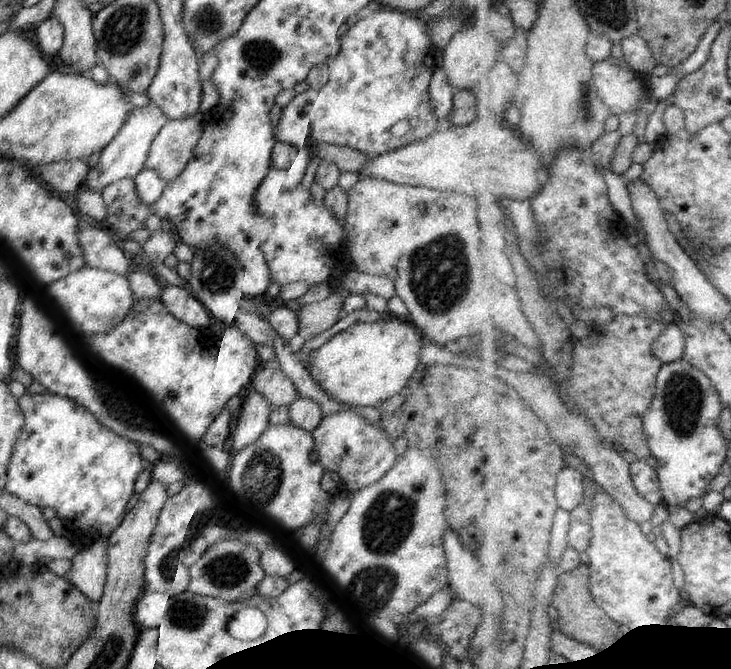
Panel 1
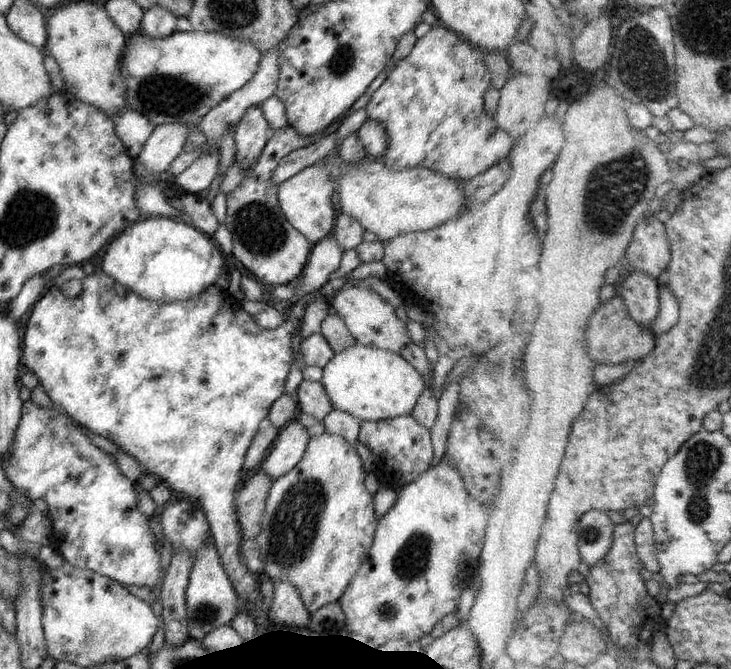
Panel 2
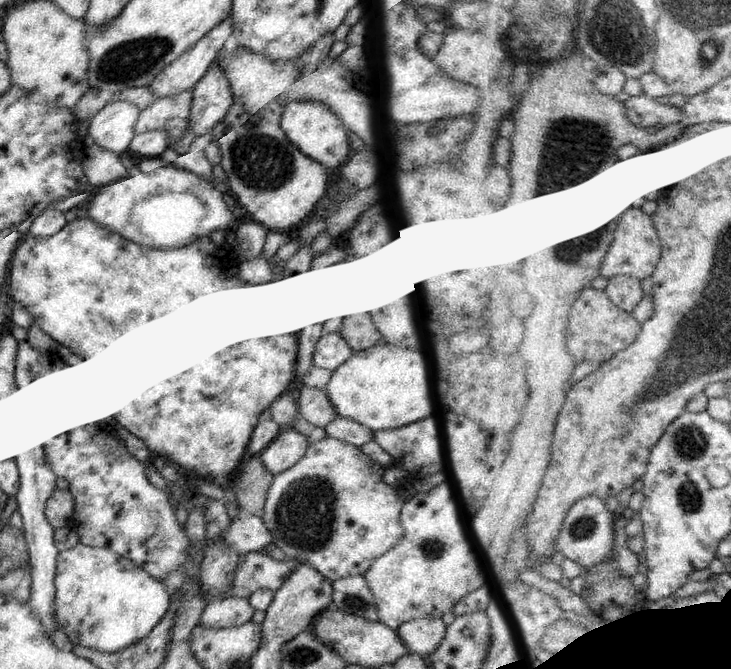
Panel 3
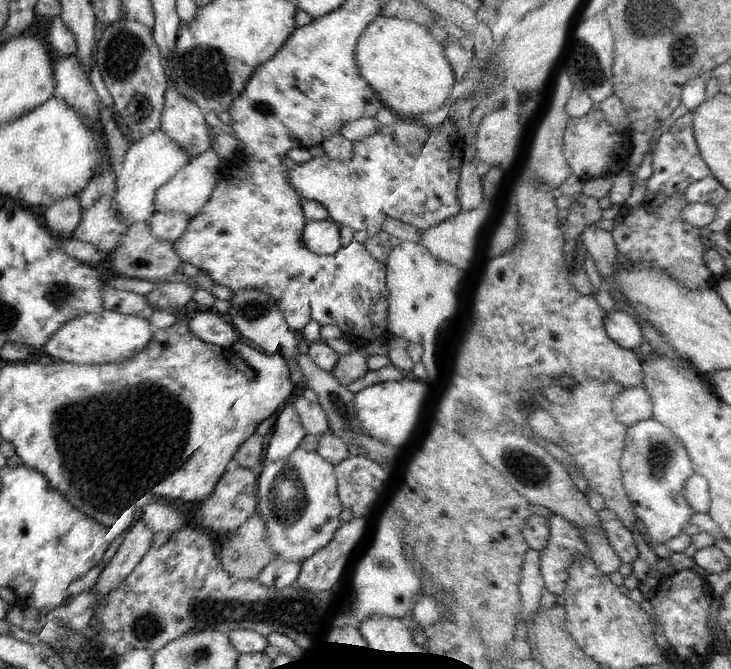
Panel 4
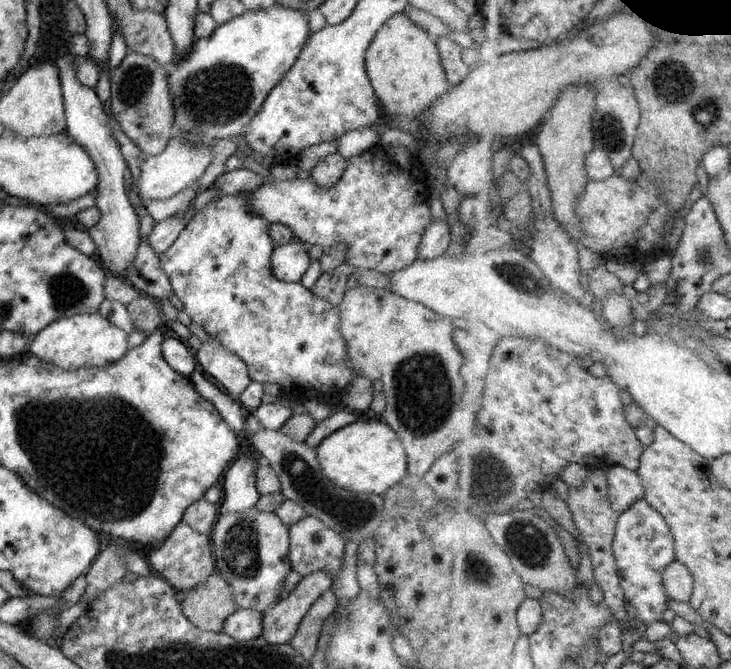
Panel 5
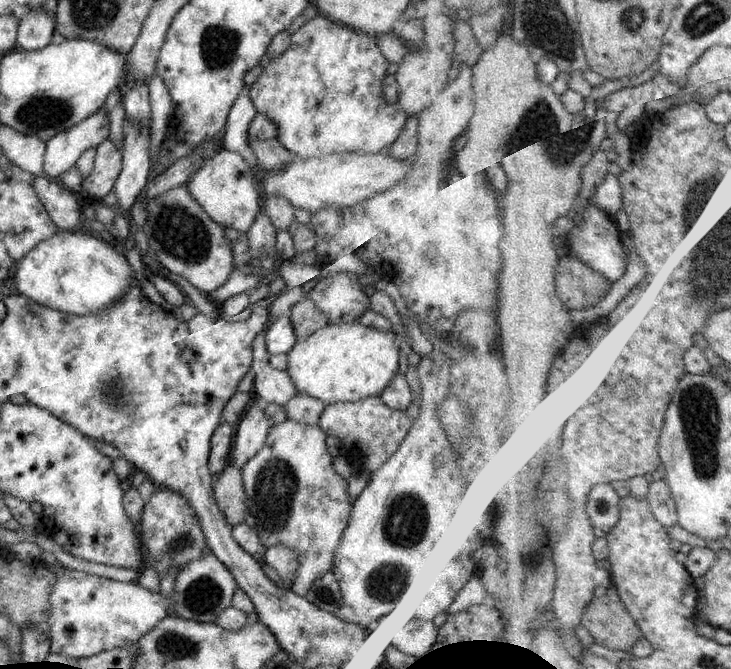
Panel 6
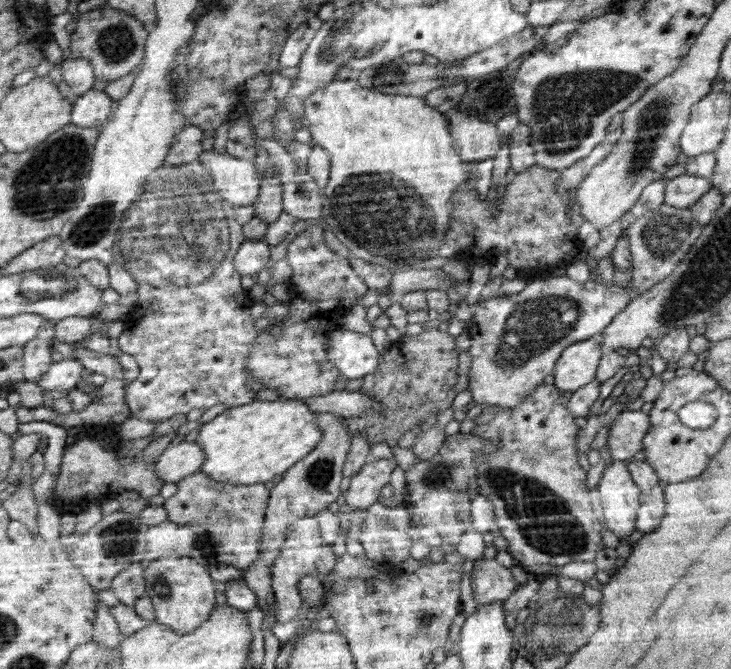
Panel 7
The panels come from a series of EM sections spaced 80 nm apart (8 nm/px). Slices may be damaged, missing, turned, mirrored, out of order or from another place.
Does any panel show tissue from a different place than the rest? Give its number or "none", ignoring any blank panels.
7

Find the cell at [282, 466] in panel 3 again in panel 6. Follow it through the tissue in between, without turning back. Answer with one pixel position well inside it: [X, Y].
[251, 432]

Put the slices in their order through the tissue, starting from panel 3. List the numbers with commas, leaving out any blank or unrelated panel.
3, 2, 6, 1, 4, 5

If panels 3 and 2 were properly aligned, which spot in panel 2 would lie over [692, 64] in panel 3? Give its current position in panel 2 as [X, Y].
[710, 98]

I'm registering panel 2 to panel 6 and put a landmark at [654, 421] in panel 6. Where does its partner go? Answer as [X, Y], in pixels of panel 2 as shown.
[655, 465]

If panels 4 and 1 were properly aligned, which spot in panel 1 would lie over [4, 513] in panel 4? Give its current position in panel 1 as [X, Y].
[36, 436]

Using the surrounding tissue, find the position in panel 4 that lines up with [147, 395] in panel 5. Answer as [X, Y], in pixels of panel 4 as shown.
[175, 369]

